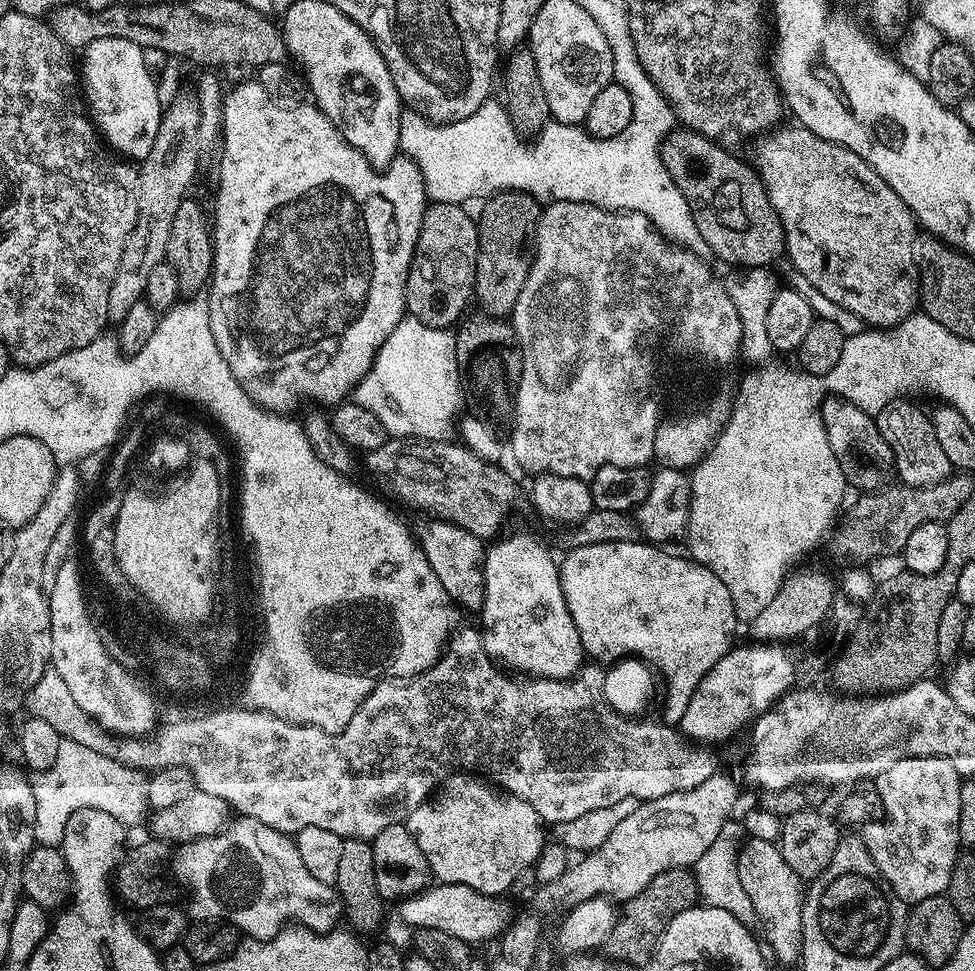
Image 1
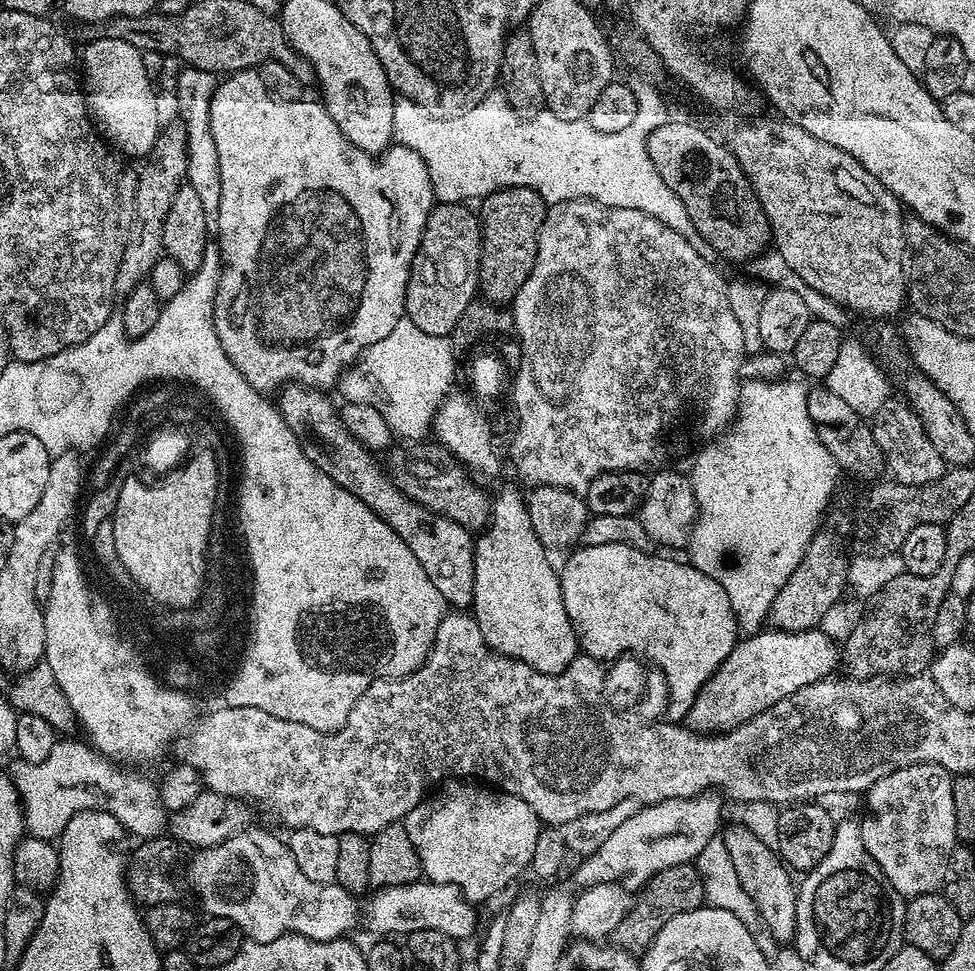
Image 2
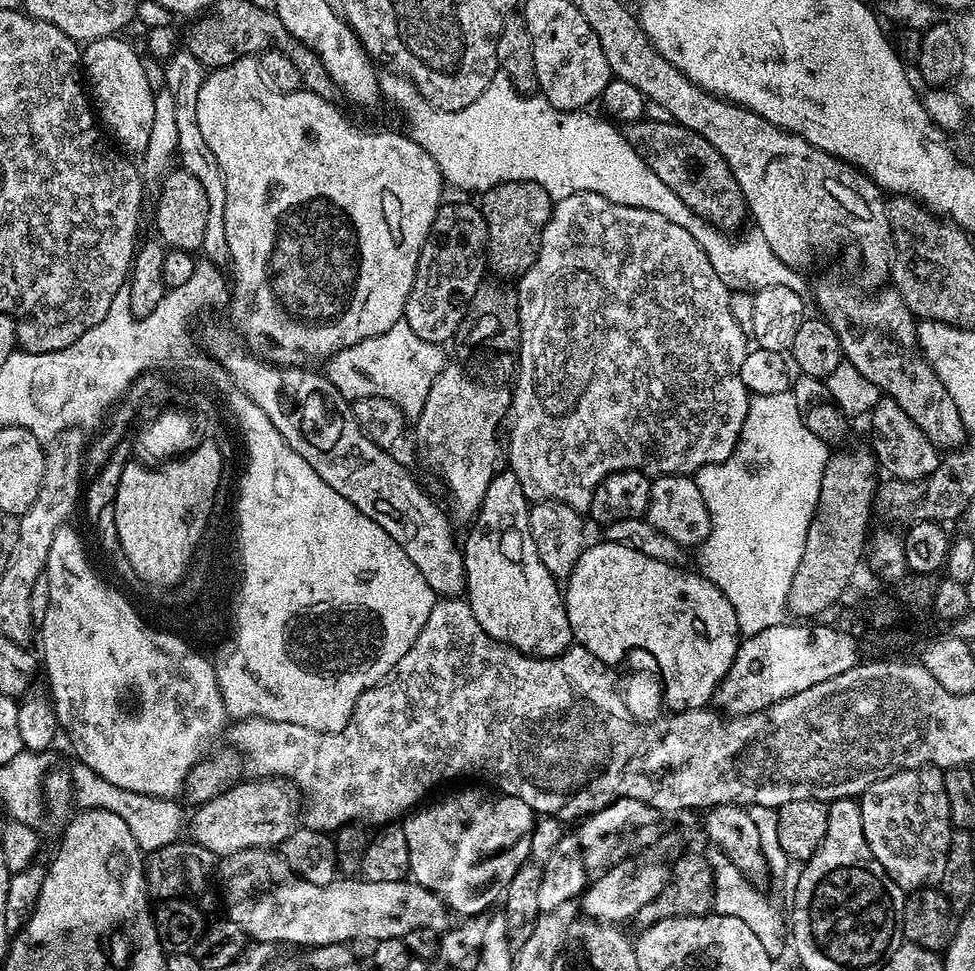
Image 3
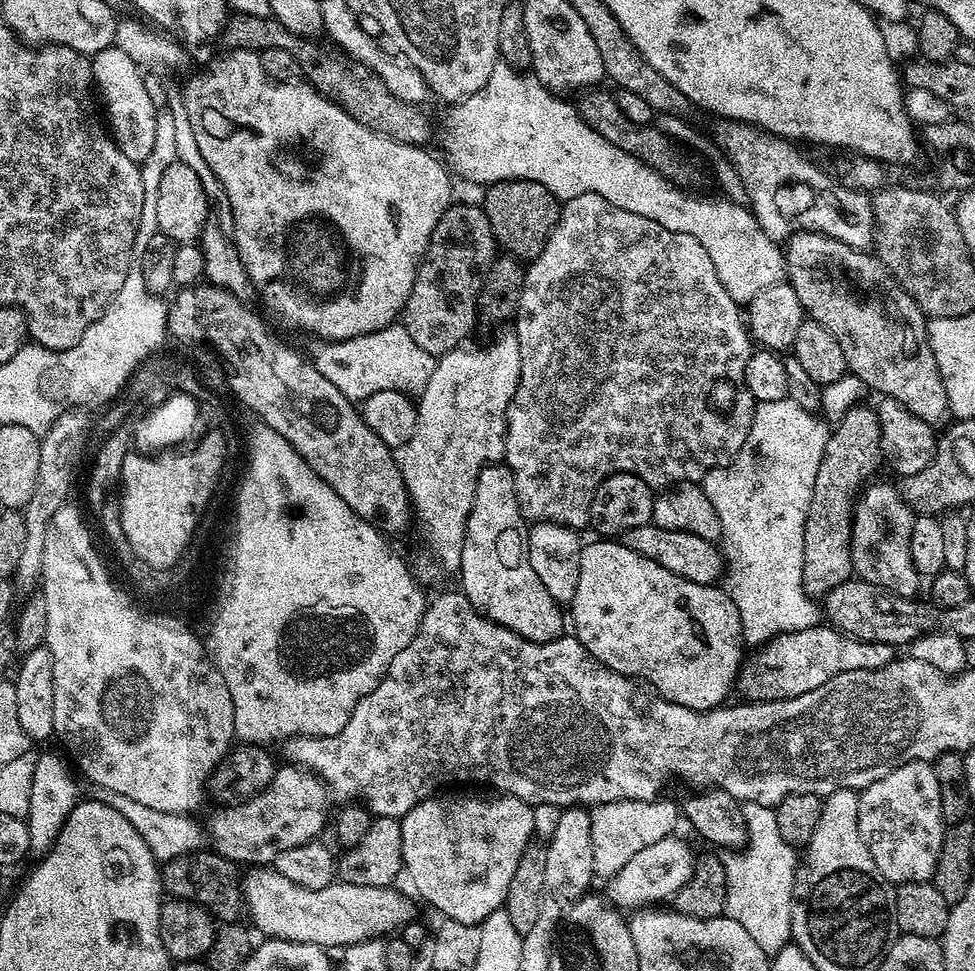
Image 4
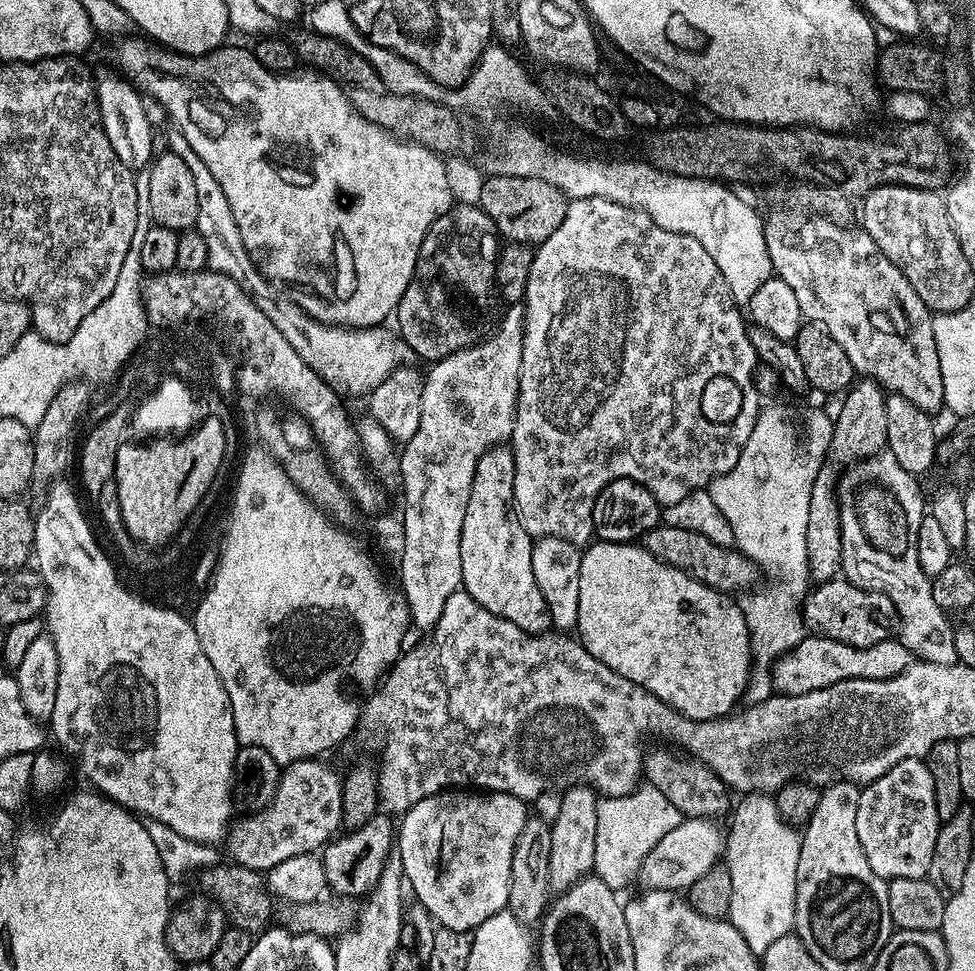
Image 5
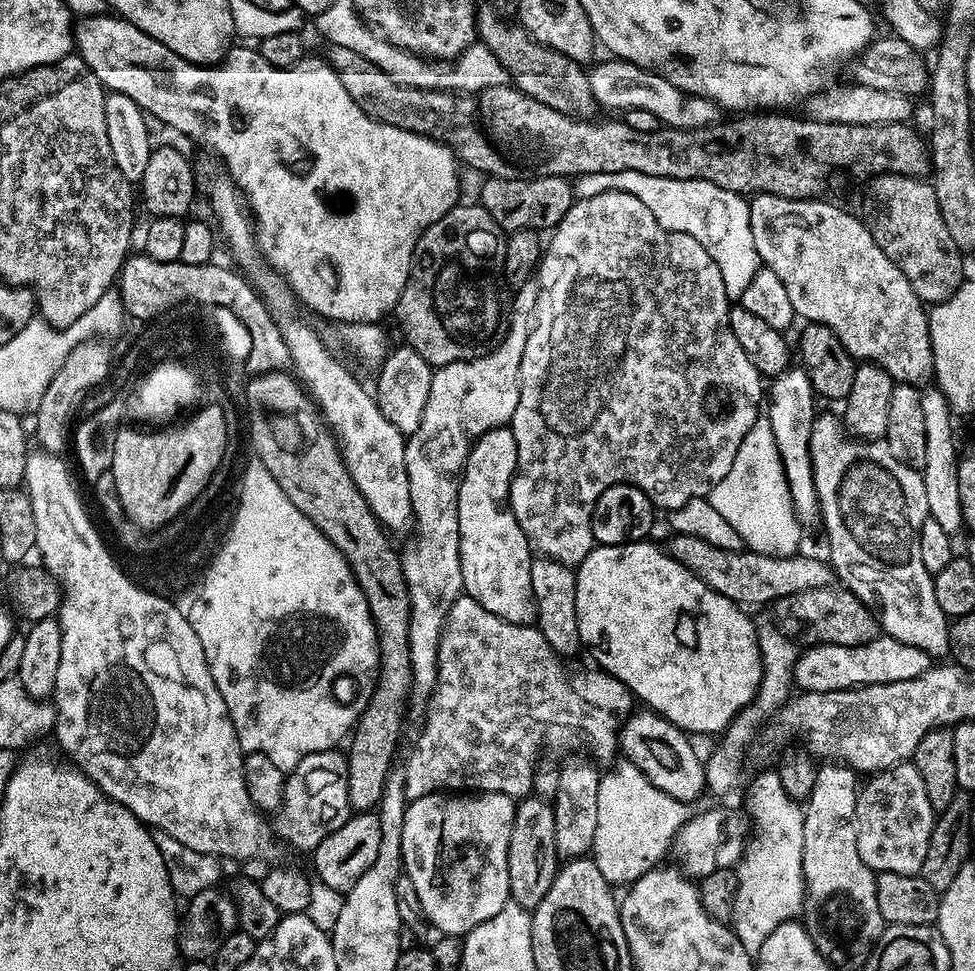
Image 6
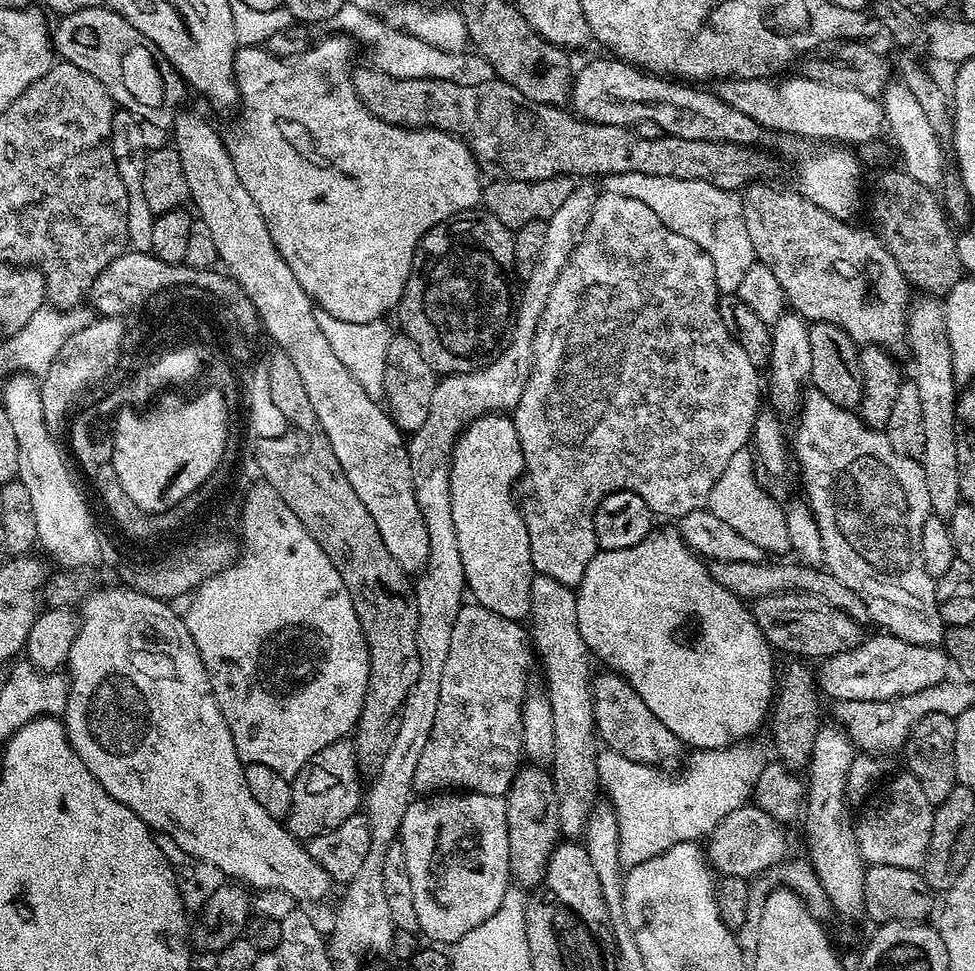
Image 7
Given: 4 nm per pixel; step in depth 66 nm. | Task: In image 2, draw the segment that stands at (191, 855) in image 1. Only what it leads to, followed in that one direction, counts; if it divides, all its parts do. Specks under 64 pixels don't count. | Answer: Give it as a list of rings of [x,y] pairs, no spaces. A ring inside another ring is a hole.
[[[252,826],[237,836],[231,836],[226,842],[199,849],[193,856],[196,857],[192,860],[192,888],[201,906],[208,911],[207,915],[234,922],[249,941],[261,946],[267,946],[285,934],[305,936],[311,940],[338,940],[349,935],[348,931],[360,916],[357,897],[353,893],[337,883],[310,882],[310,878],[298,870],[298,862],[294,862],[294,854],[290,854],[287,843],[272,832],[263,832]]]

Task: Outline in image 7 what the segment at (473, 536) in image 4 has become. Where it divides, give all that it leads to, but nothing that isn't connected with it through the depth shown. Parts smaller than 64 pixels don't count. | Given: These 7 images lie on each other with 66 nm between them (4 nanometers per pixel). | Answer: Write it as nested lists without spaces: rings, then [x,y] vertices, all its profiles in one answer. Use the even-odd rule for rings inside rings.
[[[493,414],[491,416],[479,416],[473,424],[470,424],[467,428],[465,428],[464,433],[456,440],[456,445],[452,447],[452,465],[450,466],[450,514],[454,514],[454,534],[458,534],[458,554],[462,554],[462,570],[464,571],[464,582],[467,591],[470,593],[471,599],[475,601],[475,603],[480,604],[486,610],[490,610],[494,614],[498,614],[507,620],[514,620],[517,622],[523,621],[525,617],[528,616],[528,611],[530,610],[530,586],[532,585],[532,577],[534,575],[532,559],[530,558],[530,538],[526,534],[526,522],[524,521],[524,515],[520,513],[520,505],[517,497],[514,495],[514,489],[517,487],[518,478],[523,477],[524,473],[525,470],[524,459],[522,458],[522,446],[518,442],[518,430],[514,426],[511,415]]]

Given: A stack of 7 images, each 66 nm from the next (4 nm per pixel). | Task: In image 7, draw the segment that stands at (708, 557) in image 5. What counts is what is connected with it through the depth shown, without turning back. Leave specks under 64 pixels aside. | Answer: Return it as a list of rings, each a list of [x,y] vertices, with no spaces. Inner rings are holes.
[[[722,562],[713,563],[710,575],[719,584],[723,591],[734,594],[745,602],[755,602],[767,596],[777,596],[780,592],[809,592],[815,596],[821,596],[832,606],[850,614],[854,622],[867,625],[870,621],[870,610],[866,610],[866,602],[850,590],[850,586],[842,586],[834,574],[820,566],[809,566],[799,562],[792,564],[768,564],[769,562]]]

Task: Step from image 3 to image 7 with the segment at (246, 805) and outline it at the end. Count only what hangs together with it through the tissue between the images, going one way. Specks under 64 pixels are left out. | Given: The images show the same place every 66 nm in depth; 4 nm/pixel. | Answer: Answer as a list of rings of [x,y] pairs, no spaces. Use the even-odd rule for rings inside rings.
[[[347,739],[336,740],[326,750],[318,750],[297,776],[291,777],[292,805],[286,827],[297,840],[307,842],[318,834],[342,826],[346,818],[357,815],[362,808],[362,773],[356,762],[356,749]]]

